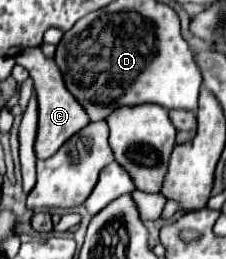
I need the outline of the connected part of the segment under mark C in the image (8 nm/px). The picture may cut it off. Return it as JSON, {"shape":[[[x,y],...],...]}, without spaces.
{"shape":[[[40,47],[24,49],[20,55],[16,55],[16,63],[28,69],[30,77],[34,79],[34,91],[38,99],[38,133],[36,133],[34,151],[36,151],[37,159],[46,160],[52,157],[74,133],[84,129],[90,123],[90,119],[84,107],[80,107],[80,103],[76,103],[76,99],[72,99],[72,93],[64,87],[64,79],[54,59],[44,57]]]}

